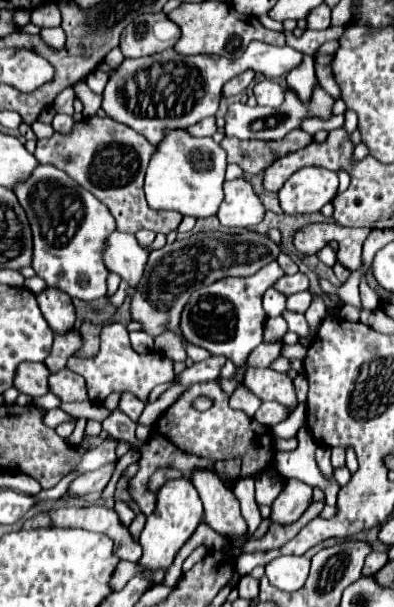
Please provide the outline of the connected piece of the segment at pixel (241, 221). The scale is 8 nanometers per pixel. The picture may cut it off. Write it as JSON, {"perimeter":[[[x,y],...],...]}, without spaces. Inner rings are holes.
{"perimeter":[[[237,177],[233,181],[225,181],[223,189],[225,189],[225,199],[217,211],[221,225],[245,229],[257,225],[263,219],[265,207],[255,195],[249,179]]]}

